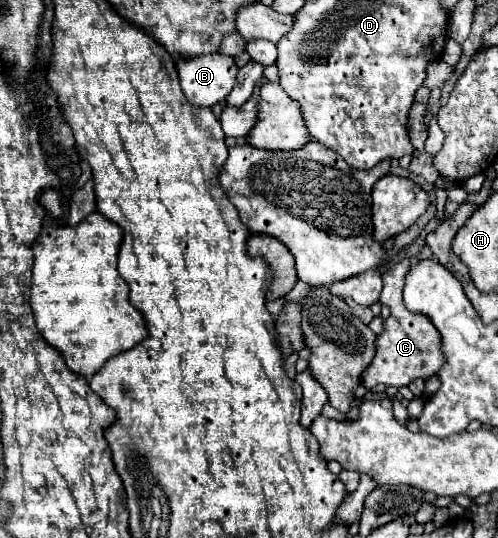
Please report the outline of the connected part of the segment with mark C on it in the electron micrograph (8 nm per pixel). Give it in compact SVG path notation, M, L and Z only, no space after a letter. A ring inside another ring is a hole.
M403 258L401 262L387 268L383 274L383 292L381 292L381 304L391 306L391 316L383 324L383 332L375 340L375 356L371 364L361 374L361 384L367 390L373 390L375 386L409 386L415 378L431 378L437 374L437 370L445 364L445 356L441 354L441 336L433 328L431 320L423 314L413 314L405 308L403 302L403 288L405 274L411 268L411 258Z

